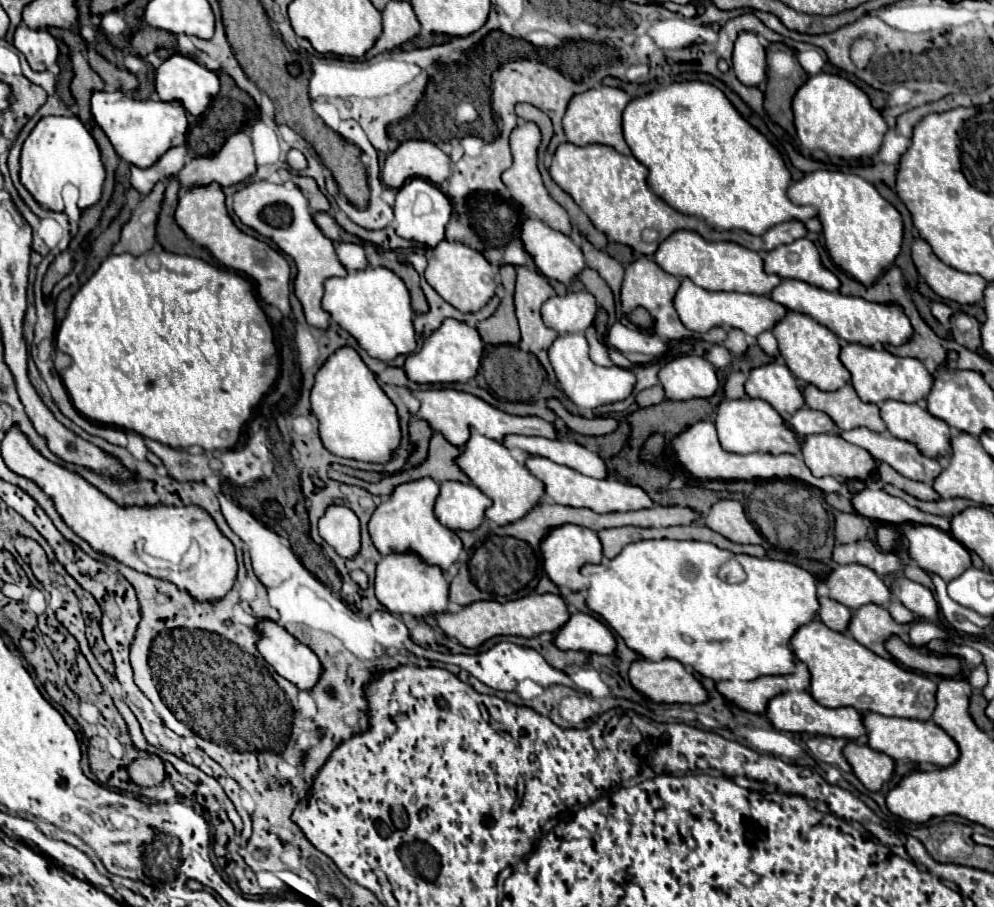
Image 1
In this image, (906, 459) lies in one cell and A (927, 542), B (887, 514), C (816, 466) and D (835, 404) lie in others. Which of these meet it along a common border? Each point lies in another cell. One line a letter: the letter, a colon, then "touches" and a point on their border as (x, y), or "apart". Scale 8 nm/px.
A: apart
B: apart
C: touches (857, 446)
D: touches (863, 427)

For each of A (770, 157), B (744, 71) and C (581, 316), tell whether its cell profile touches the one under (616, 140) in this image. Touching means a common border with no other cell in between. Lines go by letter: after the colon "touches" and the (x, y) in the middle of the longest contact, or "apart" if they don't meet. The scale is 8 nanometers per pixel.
A: touches (621, 124)
B: apart
C: apart

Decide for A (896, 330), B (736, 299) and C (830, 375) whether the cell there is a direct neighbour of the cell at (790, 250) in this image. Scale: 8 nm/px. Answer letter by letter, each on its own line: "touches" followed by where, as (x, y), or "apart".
A: touches (810, 283)
B: apart
C: apart

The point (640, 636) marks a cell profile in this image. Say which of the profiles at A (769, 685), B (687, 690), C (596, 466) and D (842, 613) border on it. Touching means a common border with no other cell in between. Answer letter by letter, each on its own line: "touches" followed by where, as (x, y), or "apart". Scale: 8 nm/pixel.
A: touches (759, 676)
B: touches (673, 659)
C: apart
D: touches (819, 607)

